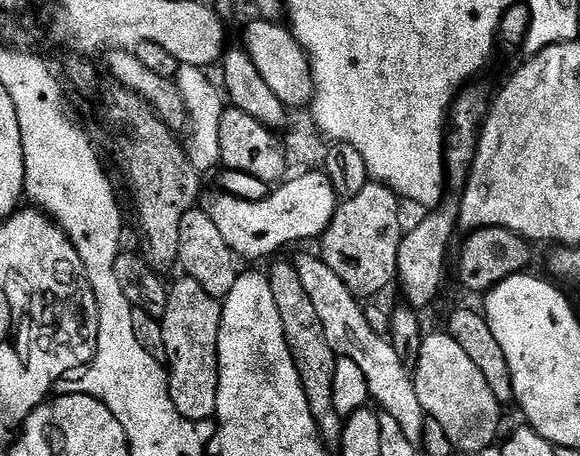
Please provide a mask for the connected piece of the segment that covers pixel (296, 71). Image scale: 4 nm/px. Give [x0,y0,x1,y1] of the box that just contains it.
[242,20,316,111]

